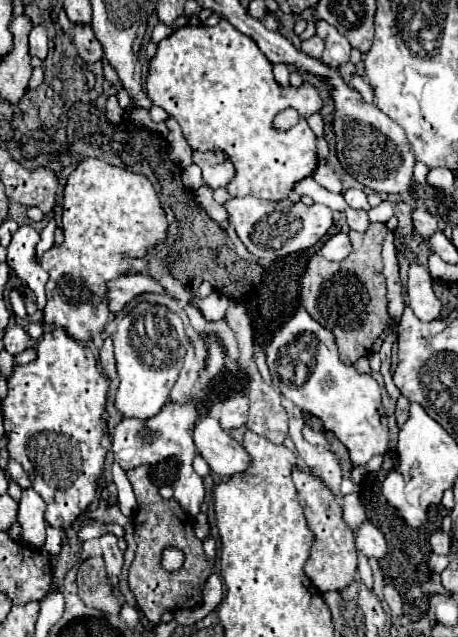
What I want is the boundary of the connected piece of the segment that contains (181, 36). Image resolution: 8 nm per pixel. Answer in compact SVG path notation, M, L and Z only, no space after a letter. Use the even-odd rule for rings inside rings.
M222 19L216 27L208 25L178 27L158 43L156 55L150 59L150 71L156 71L156 105L166 109L170 117L174 117L180 123L188 143L196 151L222 149L232 157L236 177L226 187L232 197L252 195L258 199L280 201L288 197L288 193L300 179L314 173L318 163L316 135L308 127L306 117L318 113L322 107L318 91L308 83L304 83L302 87L278 85L272 75L272 63L258 49L256 41L252 37L246 37L244 33L238 33L238 29L230 25L230 21ZM288 107L296 109L302 115L302 119L288 131L278 131L274 127L274 117L276 113Z

